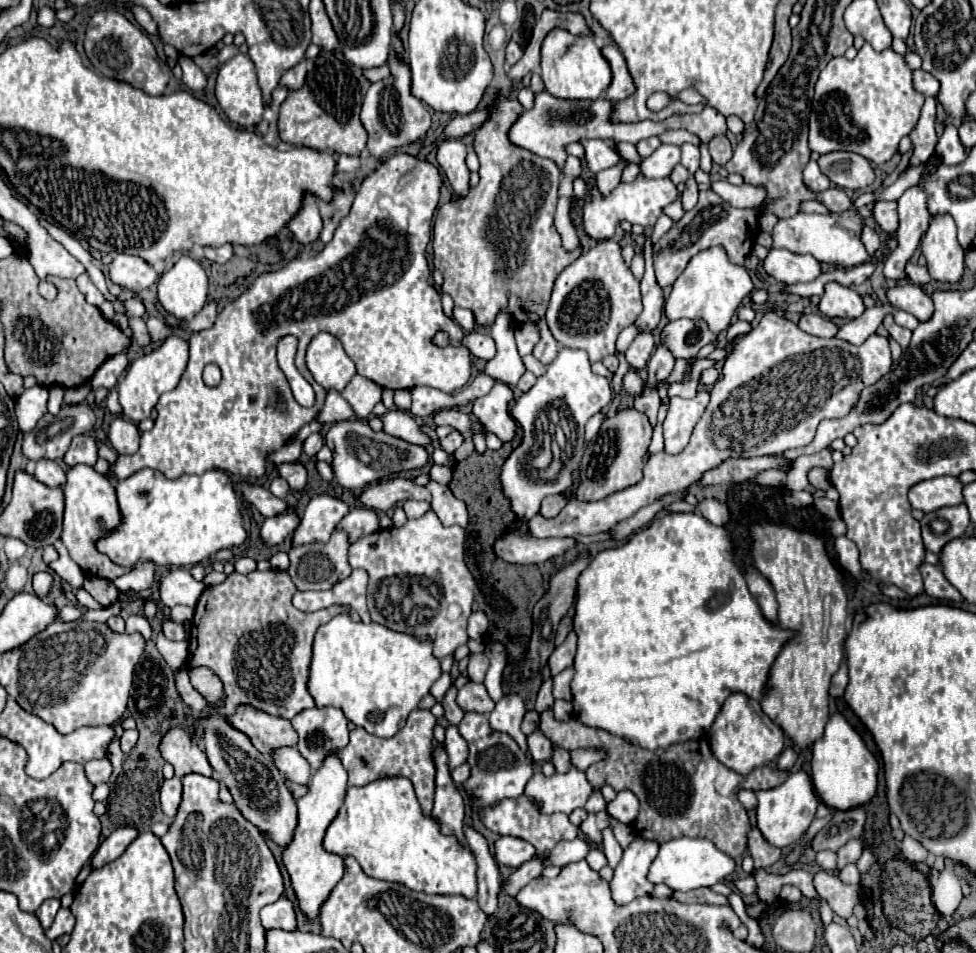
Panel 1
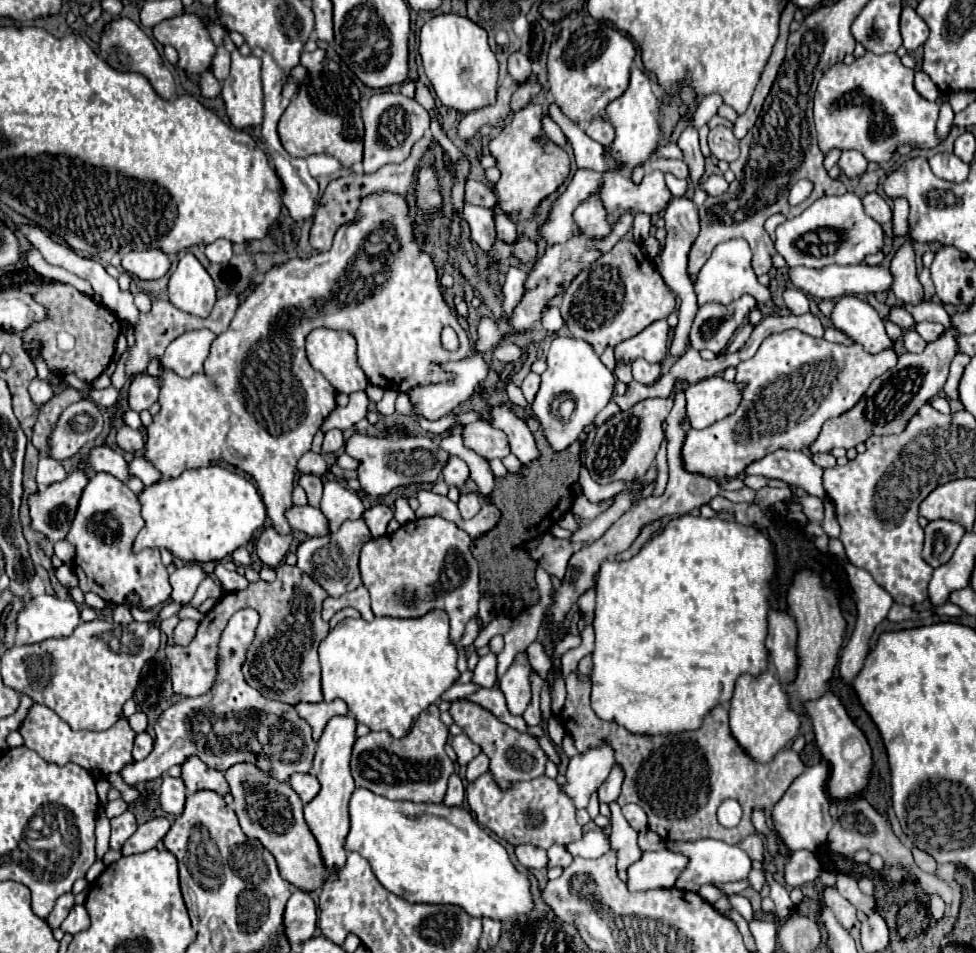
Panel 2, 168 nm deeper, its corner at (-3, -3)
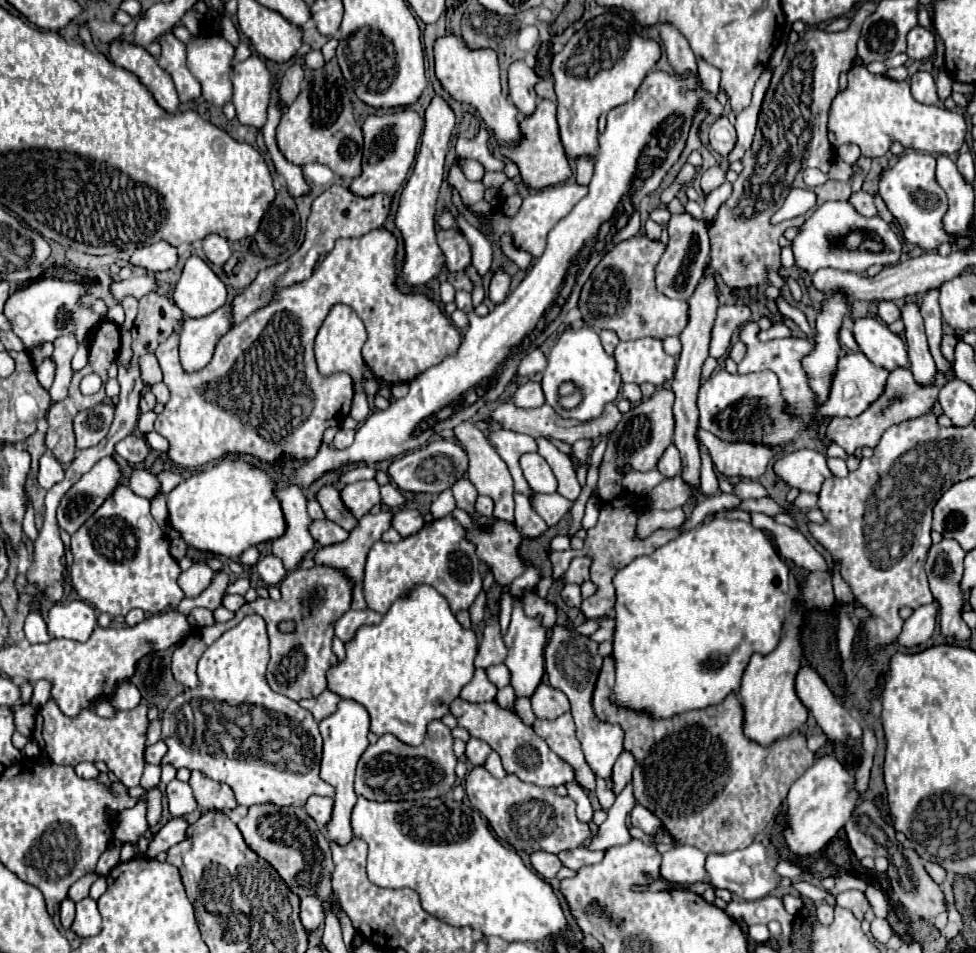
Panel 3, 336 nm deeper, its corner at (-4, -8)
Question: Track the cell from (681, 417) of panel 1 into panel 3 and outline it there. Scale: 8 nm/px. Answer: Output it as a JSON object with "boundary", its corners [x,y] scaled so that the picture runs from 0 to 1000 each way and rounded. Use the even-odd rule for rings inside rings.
{"boundary":[[[744,387],[734,389],[727,400],[717,406],[715,412],[717,448],[730,452],[740,463],[768,463],[775,467],[785,467],[791,471],[803,471],[811,467],[820,452],[820,438],[805,433],[805,421],[795,391],[746,391]]]}

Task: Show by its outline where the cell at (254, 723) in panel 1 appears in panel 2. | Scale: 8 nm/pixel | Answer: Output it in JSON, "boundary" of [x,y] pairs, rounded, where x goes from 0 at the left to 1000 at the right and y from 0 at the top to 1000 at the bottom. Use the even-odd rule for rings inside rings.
{"boundary":[[[257,638],[239,644],[224,674],[224,714],[210,730],[190,732],[163,751],[157,789],[149,797],[132,800],[124,806],[122,814],[128,823],[159,818],[196,791],[202,791],[212,804],[226,810],[243,800],[257,800],[288,821],[296,818],[300,810],[317,810],[323,791],[317,760],[304,751],[300,741],[267,730],[265,724],[249,714],[247,697],[259,674],[263,653],[265,644]]]}

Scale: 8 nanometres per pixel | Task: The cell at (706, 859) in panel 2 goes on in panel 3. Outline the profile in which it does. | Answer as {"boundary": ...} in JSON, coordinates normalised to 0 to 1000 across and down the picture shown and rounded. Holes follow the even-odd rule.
{"boundary":[[[775,882],[764,891],[756,891],[744,897],[725,897],[723,916],[732,931],[746,933],[764,945],[775,945],[789,939],[797,931],[801,920],[795,916],[795,908],[797,908],[797,899],[789,893],[789,889]]]}

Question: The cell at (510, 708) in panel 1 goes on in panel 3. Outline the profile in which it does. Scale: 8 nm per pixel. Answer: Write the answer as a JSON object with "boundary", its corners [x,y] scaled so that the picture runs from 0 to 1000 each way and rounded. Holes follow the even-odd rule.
{"boundary":[[[527,629],[525,633],[525,650],[520,656],[520,662],[516,666],[516,675],[520,679],[520,689],[518,689],[518,700],[525,706],[525,721],[529,725],[529,731],[543,731],[549,721],[555,715],[557,708],[557,675],[559,675],[559,658],[555,656],[553,645],[539,645],[537,635],[533,629]]]}

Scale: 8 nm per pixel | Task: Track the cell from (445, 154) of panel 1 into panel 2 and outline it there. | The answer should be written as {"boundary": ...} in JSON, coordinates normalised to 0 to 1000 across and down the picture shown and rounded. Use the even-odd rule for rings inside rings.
{"boundary":[[[476,212],[474,216],[474,229],[483,239],[483,250],[491,256],[495,264],[499,264],[507,252],[507,235],[505,235],[505,225],[499,222],[493,216]]]}

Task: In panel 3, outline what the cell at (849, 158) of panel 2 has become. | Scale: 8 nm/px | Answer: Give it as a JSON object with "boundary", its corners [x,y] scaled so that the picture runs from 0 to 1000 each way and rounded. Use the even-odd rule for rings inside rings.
{"boundary":[[[861,152],[859,156],[859,165],[871,173],[875,173],[879,167],[881,167],[881,156],[879,152]]]}

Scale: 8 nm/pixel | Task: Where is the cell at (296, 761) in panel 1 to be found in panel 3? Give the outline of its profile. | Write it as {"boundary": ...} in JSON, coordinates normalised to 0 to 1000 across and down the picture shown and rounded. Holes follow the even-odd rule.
{"boundary":[[[320,834],[314,843],[314,853],[326,864],[328,870],[334,868],[334,861],[338,861],[338,853],[340,853],[340,847],[342,847],[342,841],[338,836],[326,836],[326,834]]]}

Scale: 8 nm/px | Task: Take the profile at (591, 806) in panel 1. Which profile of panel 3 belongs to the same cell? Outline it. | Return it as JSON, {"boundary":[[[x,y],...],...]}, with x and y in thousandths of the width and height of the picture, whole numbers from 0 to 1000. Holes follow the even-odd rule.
{"boundary":[[[637,788],[633,799],[629,801],[629,809],[627,809],[627,817],[629,817],[629,828],[627,830],[629,830],[629,834],[633,834],[641,826],[641,822],[648,820],[648,807],[650,807],[648,790]]]}

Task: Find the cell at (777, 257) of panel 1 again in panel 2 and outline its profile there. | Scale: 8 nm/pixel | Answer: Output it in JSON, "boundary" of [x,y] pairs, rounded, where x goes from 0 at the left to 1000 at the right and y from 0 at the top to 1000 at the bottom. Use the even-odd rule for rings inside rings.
{"boundary":[[[845,279],[845,281],[808,281],[808,292],[815,302],[823,304],[825,308],[851,315],[851,313],[862,313],[866,308],[901,308],[905,304],[913,302],[913,288],[909,279]]]}

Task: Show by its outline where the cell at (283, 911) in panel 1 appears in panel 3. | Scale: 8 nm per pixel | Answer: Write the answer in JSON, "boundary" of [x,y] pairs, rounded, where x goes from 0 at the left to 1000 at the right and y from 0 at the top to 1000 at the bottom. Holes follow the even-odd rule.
{"boundary":[[[311,941],[309,943],[309,950],[307,950],[307,964],[309,964],[309,971],[314,973],[316,979],[320,979],[330,966],[332,966],[332,950],[330,950],[330,943],[326,941]]]}

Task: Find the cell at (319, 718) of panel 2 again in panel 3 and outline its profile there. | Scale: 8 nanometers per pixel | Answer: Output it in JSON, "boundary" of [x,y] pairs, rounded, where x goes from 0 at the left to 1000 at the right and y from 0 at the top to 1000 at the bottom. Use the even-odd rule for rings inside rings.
{"boundary":[[[334,723],[334,725],[328,727],[326,731],[318,731],[318,733],[314,733],[314,736],[307,736],[307,740],[309,740],[311,744],[316,744],[316,746],[322,750],[324,757],[330,757],[330,754],[334,754],[336,750],[340,750],[340,748],[344,746],[346,736],[348,736],[348,731],[346,731],[344,727],[340,727],[340,725]]]}

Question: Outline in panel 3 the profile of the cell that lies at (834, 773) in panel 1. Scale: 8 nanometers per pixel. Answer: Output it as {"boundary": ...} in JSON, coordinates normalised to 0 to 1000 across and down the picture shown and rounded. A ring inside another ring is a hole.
{"boundary":[[[822,700],[816,710],[816,725],[850,778],[883,773],[881,759],[871,750],[865,740],[857,736],[855,727],[832,700]]]}

